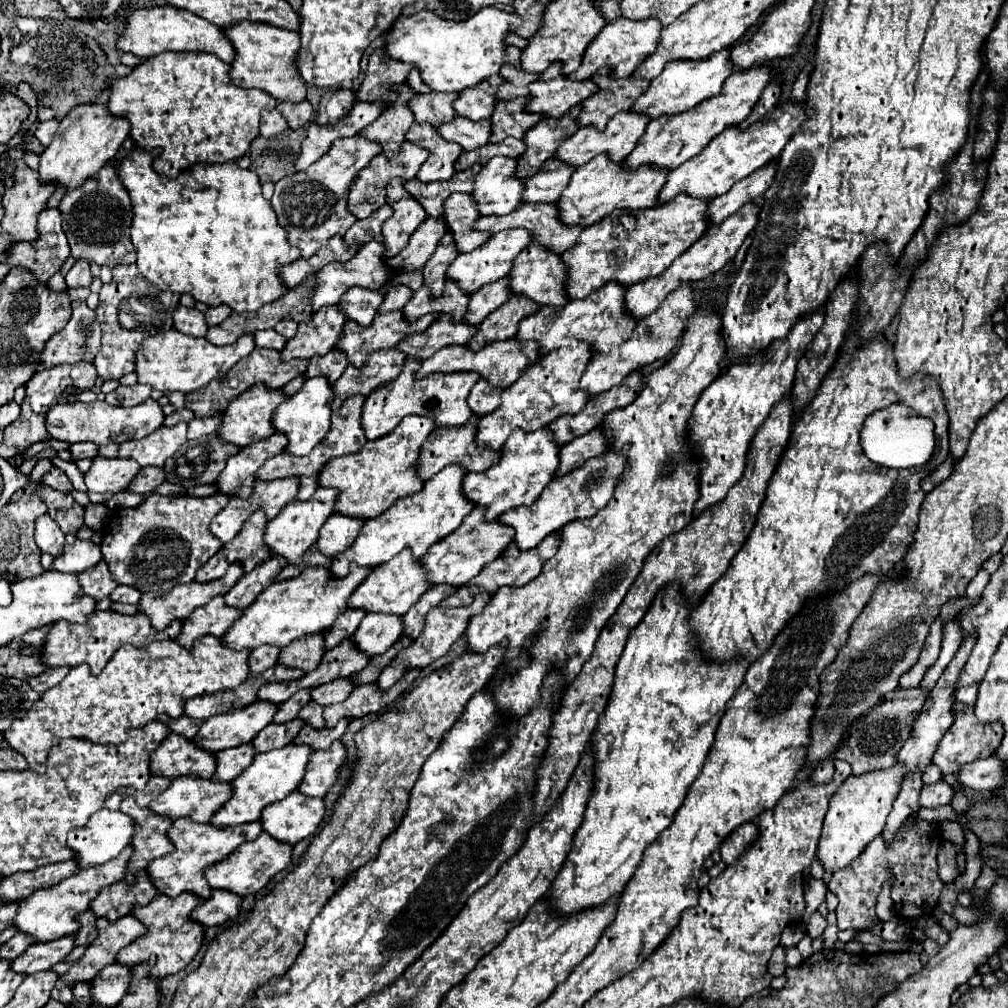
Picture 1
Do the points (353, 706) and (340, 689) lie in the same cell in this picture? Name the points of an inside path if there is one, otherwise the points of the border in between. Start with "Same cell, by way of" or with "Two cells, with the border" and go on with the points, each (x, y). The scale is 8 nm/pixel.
Two cells, with the border (323, 707), (330, 706), (331, 704), (338, 704), (344, 702), (345, 700), (347, 700), (347, 698), (349, 698), (351, 692), (356, 687)

